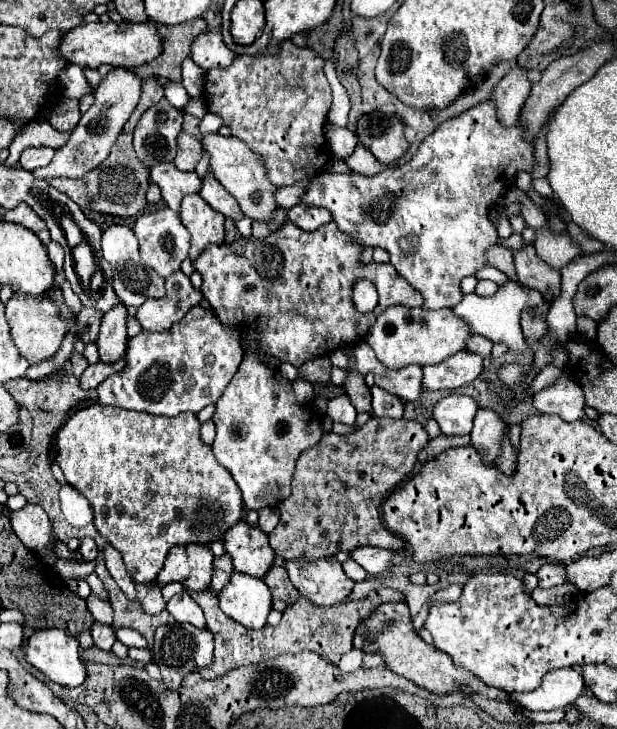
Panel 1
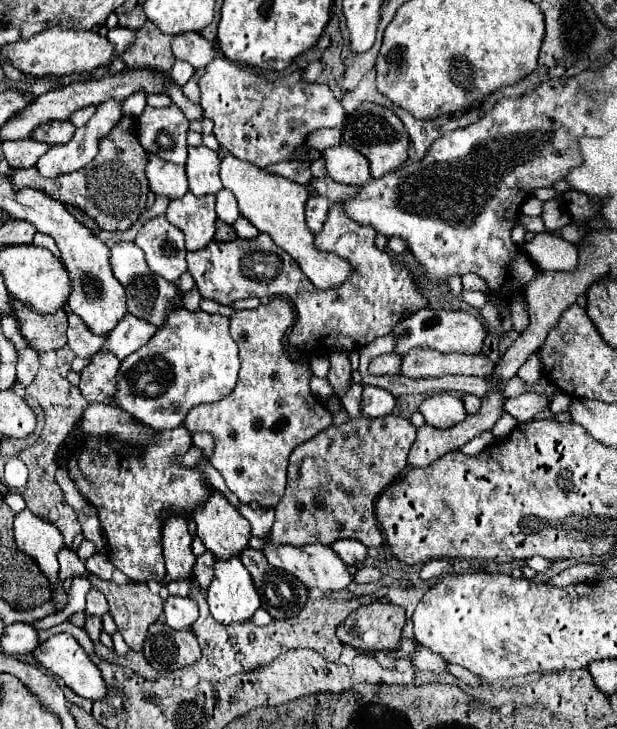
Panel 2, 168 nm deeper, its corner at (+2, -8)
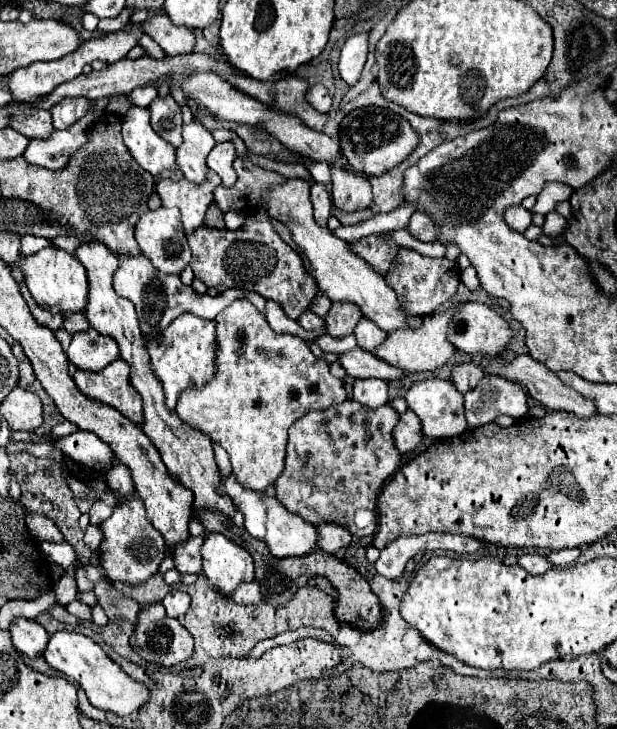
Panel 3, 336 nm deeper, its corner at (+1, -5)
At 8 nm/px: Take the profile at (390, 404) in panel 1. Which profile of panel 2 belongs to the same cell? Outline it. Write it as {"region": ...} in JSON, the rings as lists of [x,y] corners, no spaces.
{"region":[[[363,386],[361,394],[361,414],[369,418],[379,418],[387,416],[393,412],[395,398],[391,392],[385,392],[383,388],[377,386]]]}

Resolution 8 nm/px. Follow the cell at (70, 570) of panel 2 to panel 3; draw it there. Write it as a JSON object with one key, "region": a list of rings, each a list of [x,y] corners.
{"region":[[[30,513],[26,517],[26,527],[30,531],[30,535],[34,535],[38,541],[52,541],[52,543],[64,543],[64,537],[60,533],[60,529],[46,517],[38,515],[38,513]]]}

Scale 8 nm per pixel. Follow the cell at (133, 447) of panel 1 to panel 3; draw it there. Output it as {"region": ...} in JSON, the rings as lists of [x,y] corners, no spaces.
{"region":[[[138,493],[120,499],[120,503],[114,507],[114,513],[100,527],[104,531],[104,541],[100,545],[100,565],[106,569],[106,577],[110,581],[138,585],[158,571],[166,557],[166,543],[148,523],[144,501],[138,497]]]}

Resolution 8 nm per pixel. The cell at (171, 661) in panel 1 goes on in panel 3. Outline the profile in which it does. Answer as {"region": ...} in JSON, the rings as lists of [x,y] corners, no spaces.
{"region":[[[154,603],[154,605],[150,605],[150,607],[146,607],[138,613],[138,623],[136,623],[136,629],[134,629],[132,647],[144,661],[158,663],[162,667],[172,667],[172,665],[184,663],[186,659],[192,657],[194,639],[190,637],[190,633],[186,633],[186,629],[180,625],[178,619],[166,617],[162,603]]]}

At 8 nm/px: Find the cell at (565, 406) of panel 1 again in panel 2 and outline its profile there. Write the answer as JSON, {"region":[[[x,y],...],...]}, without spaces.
{"region":[[[525,392],[517,398],[505,400],[505,404],[503,404],[503,412],[511,414],[519,424],[529,422],[537,412],[541,412],[545,408],[549,408],[549,400],[535,392]]]}

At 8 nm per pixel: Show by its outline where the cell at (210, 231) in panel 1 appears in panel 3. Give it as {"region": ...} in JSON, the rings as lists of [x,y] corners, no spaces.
{"region":[[[210,171],[208,179],[200,185],[190,183],[186,179],[180,179],[180,181],[160,179],[156,183],[156,191],[164,207],[180,209],[184,231],[194,233],[198,227],[204,225],[206,211],[214,201],[214,189],[220,185],[222,185],[220,177],[214,171]]]}

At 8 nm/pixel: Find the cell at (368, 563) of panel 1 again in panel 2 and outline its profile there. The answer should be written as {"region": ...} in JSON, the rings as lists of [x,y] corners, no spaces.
{"region":[[[345,538],[345,540],[337,540],[331,544],[331,548],[335,550],[335,554],[347,564],[347,566],[355,566],[355,564],[361,564],[367,556],[367,546],[363,546],[361,542],[357,540],[351,540],[351,538]]]}

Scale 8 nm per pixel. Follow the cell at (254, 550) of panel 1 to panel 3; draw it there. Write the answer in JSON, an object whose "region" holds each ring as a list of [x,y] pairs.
{"region":[[[96,241],[94,243],[80,243],[76,247],[74,255],[84,265],[86,275],[88,275],[88,303],[86,303],[86,309],[84,309],[86,317],[88,317],[88,323],[98,333],[110,335],[120,343],[122,359],[130,365],[132,385],[136,387],[136,391],[144,399],[142,431],[154,443],[154,447],[160,451],[162,461],[168,467],[170,475],[182,487],[186,487],[194,493],[194,509],[196,511],[218,511],[218,513],[226,515],[228,519],[232,519],[234,513],[236,513],[236,505],[228,495],[218,491],[218,483],[222,481],[222,477],[218,475],[218,467],[216,467],[216,461],[214,461],[210,437],[190,429],[184,421],[178,419],[176,413],[170,413],[164,407],[164,393],[162,393],[154,373],[150,373],[150,359],[148,359],[148,353],[144,349],[144,337],[138,329],[134,303],[130,303],[128,299],[122,299],[112,289],[112,275],[118,267],[118,255],[114,251],[110,251],[104,243],[96,243]]]}

